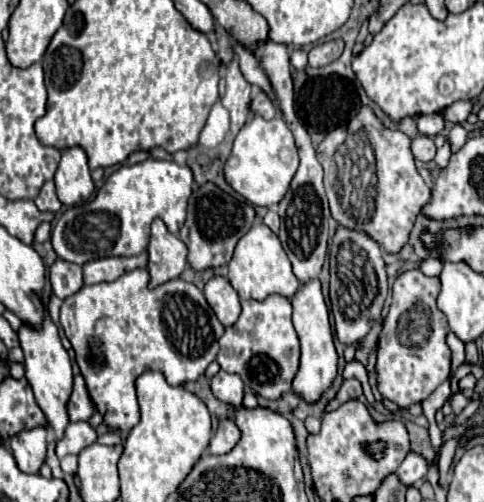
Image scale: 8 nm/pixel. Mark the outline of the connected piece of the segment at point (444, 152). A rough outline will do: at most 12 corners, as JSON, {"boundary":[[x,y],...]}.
{"boundary":[[445,144],[437,150],[435,164],[443,168],[451,158],[451,144]]}

